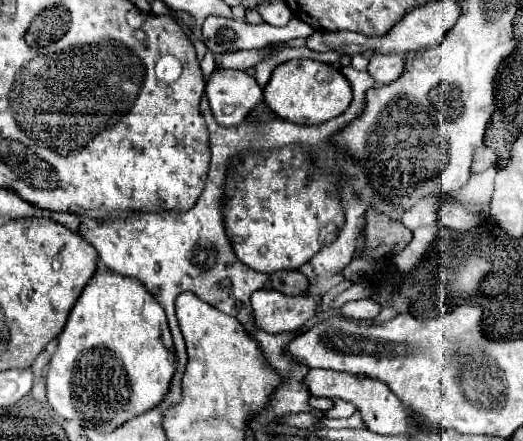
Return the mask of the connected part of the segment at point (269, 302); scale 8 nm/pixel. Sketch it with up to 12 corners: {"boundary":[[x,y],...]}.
{"boundary":[[273,289],[251,295],[257,327],[289,333],[305,327],[319,305]]}

